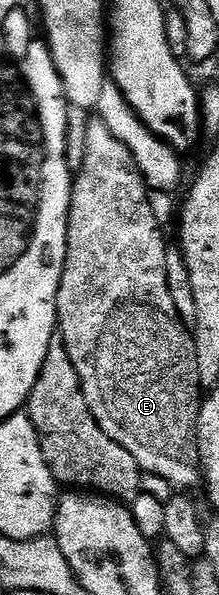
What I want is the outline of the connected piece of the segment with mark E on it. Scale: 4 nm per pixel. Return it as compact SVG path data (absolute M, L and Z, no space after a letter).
M93 119L84 133L84 162L80 165L80 173L75 174L72 183L72 202L68 208L68 243L64 246L64 264L60 270L60 286L56 292L56 323L58 337L62 342L66 355L74 367L80 380L80 390L86 399L88 409L93 419L130 455L145 474L152 474L166 480L177 490L188 489L198 481L198 469L194 464L194 442L196 440L196 414L198 412L198 397L196 401L196 342L193 334L186 326L185 318L174 307L174 299L170 295L168 286L168 272L166 271L167 250L164 249L164 237L160 234L161 222L157 220L155 211L150 203L150 190L143 177L136 172L132 164L130 151L114 135L104 122Z

